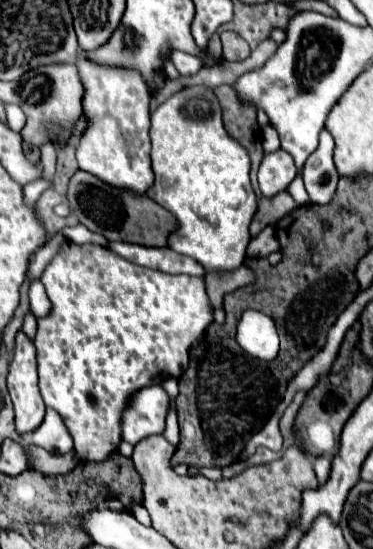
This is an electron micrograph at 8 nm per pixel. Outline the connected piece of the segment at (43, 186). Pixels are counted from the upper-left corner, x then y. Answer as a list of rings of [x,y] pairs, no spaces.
[[[36,179],[36,181],[28,183],[28,185],[24,185],[24,203],[26,203],[28,207],[34,207],[36,199],[40,197],[40,193],[46,191],[48,187],[50,187],[50,183],[44,181],[44,179]]]

